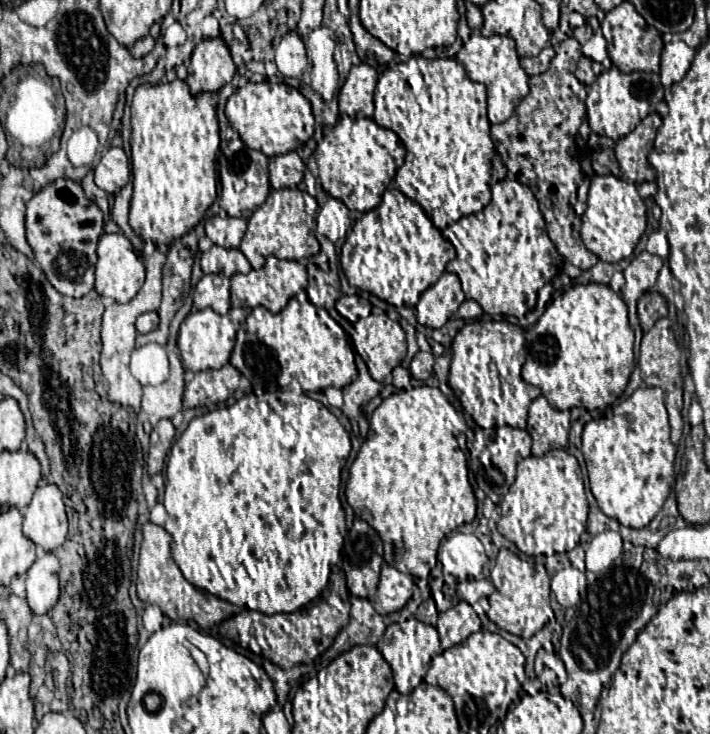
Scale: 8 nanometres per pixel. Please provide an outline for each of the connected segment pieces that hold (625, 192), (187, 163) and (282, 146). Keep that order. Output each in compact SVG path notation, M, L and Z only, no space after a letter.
M593 175L589 185L587 211L581 219L581 237L585 247L593 251L605 263L617 263L631 257L639 237L645 233L647 207L639 197L633 183L617 179L613 175Z
M181 79L171 83L141 83L131 101L131 165L133 165L133 199L129 223L145 239L153 243L171 243L183 237L199 223L207 207L217 197L215 155L219 149L217 113L207 91L193 95Z
M249 81L227 99L225 115L233 125L233 129L237 129L237 133L241 135L243 143L251 149L265 153L267 157L283 155L297 149L313 135L313 127L315 127L309 101L295 87L289 87L285 83Z

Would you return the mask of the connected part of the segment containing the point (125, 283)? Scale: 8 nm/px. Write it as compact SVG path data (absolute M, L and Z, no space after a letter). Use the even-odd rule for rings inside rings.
M103 233L97 247L99 261L95 265L95 291L103 297L113 297L119 303L131 301L145 281L145 263L141 253L123 233Z

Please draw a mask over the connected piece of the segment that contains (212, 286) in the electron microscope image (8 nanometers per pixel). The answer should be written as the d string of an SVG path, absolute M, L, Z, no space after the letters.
M203 275L193 289L193 303L197 309L211 307L219 315L225 315L231 307L229 301L229 277L225 275Z

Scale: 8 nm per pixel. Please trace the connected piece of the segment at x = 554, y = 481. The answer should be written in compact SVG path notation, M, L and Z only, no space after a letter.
M565 449L549 451L543 457L531 455L529 459L521 459L517 465L517 479L499 505L499 533L513 541L525 555L549 557L555 553L567 553L575 549L587 527L589 503L583 489L581 467Z

